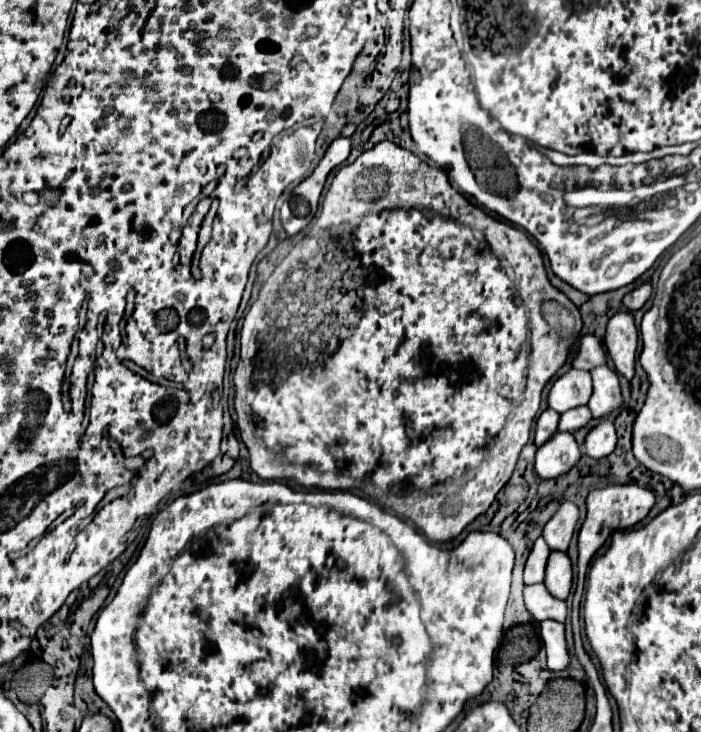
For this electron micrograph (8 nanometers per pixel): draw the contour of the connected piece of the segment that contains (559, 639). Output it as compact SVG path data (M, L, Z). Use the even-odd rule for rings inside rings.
M541 621L539 623L539 637L543 641L547 653L547 665L551 671L563 671L569 665L567 645L565 645L565 629L563 623L557 621Z

